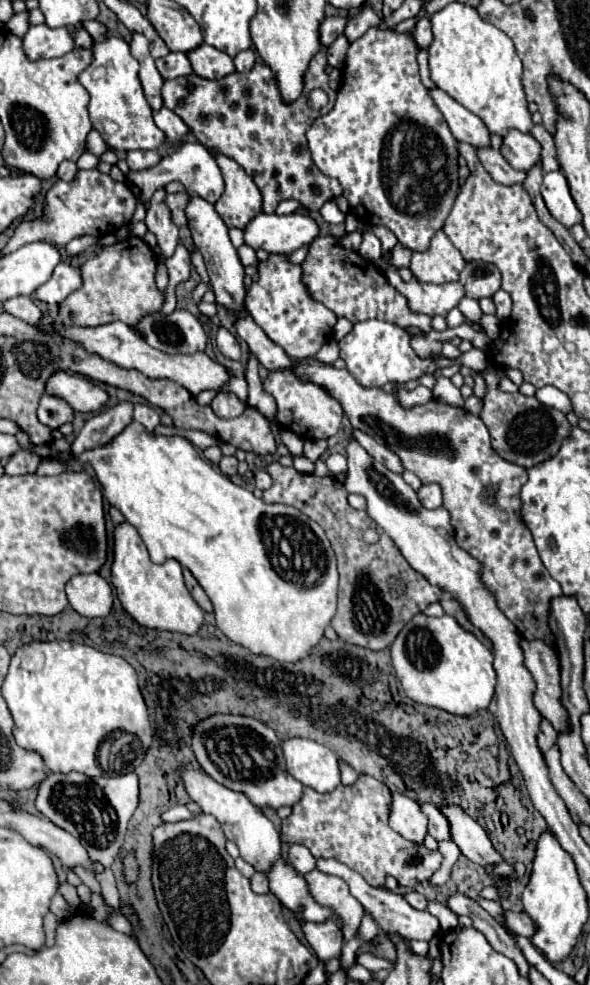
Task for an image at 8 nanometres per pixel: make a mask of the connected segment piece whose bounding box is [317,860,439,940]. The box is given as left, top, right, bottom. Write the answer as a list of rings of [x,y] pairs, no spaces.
[[[317,860],[317,868],[325,874],[333,874],[333,876],[339,876],[347,882],[351,894],[363,904],[365,912],[373,916],[373,920],[379,924],[379,930],[383,934],[399,934],[403,940],[431,940],[435,930],[439,928],[439,922],[435,916],[431,916],[429,912],[421,912],[421,910],[415,910],[403,894],[397,894],[397,892],[389,892],[385,888],[373,888],[369,886],[361,874],[357,874],[355,870],[351,870],[349,866],[337,862],[337,860]]]

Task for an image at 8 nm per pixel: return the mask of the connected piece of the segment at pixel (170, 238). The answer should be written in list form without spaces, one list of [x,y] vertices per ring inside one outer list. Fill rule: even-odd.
[[[157,190],[151,198],[151,206],[147,210],[145,216],[145,224],[147,228],[157,236],[157,246],[159,246],[159,262],[165,262],[165,258],[173,256],[177,242],[179,242],[179,234],[177,234],[177,226],[173,224],[167,206],[163,204],[165,198],[165,190]]]

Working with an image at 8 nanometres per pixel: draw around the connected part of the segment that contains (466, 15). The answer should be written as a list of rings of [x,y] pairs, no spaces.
[[[451,2],[435,12],[431,24],[435,38],[429,46],[429,68],[435,86],[477,114],[491,134],[505,136],[513,128],[531,132],[531,112],[521,84],[523,66],[511,38],[493,24],[481,20],[475,8],[461,2]]]

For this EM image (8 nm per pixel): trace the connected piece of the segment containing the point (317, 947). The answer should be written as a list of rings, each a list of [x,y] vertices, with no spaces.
[[[325,920],[325,922],[301,922],[301,930],[319,956],[319,960],[327,962],[329,958],[339,958],[341,956],[341,946],[343,946],[343,934],[341,928],[335,920]]]

